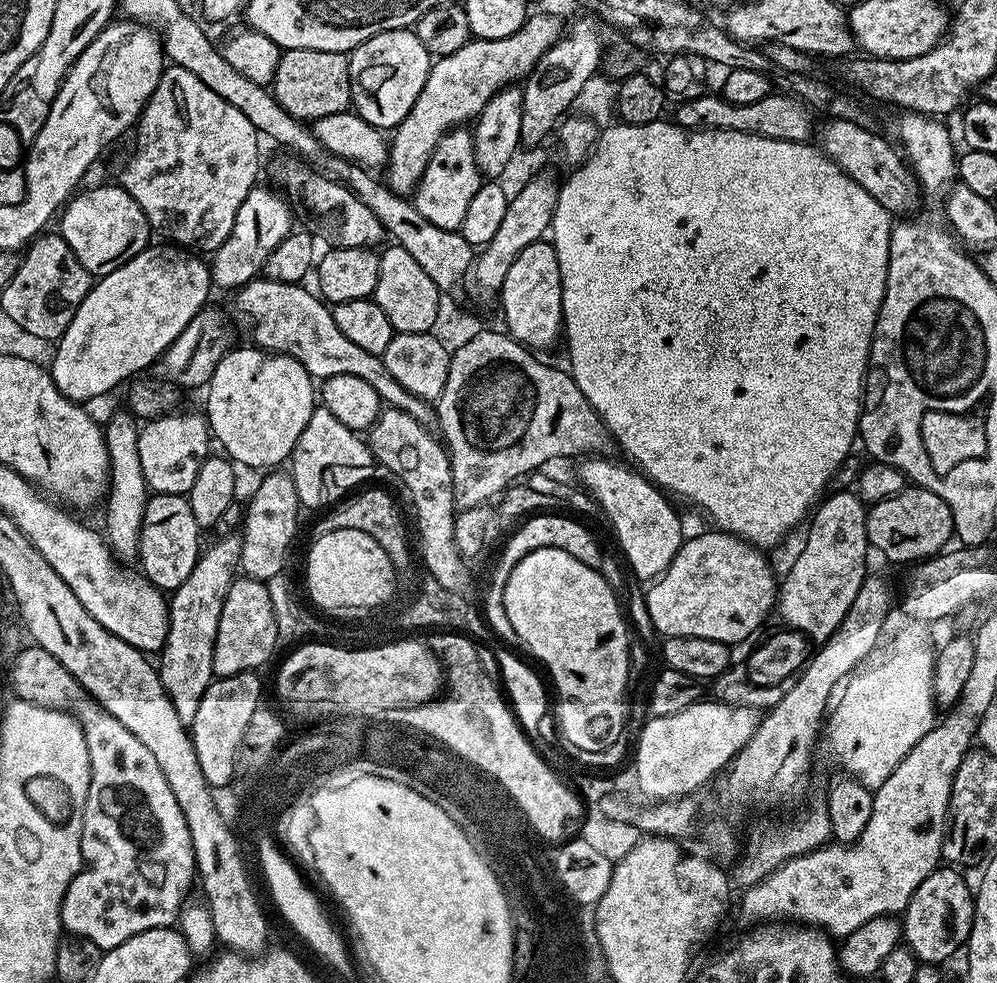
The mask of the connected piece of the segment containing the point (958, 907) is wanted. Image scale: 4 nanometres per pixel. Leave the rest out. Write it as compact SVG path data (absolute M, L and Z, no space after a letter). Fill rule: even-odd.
M952 866L937 867L914 890L907 908L902 913L902 940L922 964L943 965L968 942L974 918L973 889L964 881L963 871Z

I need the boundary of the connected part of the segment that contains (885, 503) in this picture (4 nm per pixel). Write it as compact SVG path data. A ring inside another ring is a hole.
M905 487L904 491L898 493L898 495L886 498L868 508L869 545L875 551L877 548L886 559L893 560L896 564L909 563L908 565L911 565L913 562L927 560L929 556L945 551L949 547L948 539L951 541L953 536L950 506L946 506L946 502L942 502L942 498L938 498L938 494L934 494L925 488Z

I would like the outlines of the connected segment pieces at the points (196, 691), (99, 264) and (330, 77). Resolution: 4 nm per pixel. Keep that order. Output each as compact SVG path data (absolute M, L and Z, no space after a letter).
M221 535L212 545L200 553L190 578L182 582L171 593L168 606L168 637L158 656L160 681L166 691L178 718L185 726L191 725L202 694L212 684L214 673L214 646L218 634L218 618L222 618L222 606L226 606L226 594L234 579L233 568L240 563L242 539L239 535Z
M112 184L92 188L89 192L77 191L58 216L58 235L68 243L70 250L74 250L78 262L82 262L87 272L96 278L118 270L118 266L137 256L150 244L148 219L142 206L138 206L124 188Z
M309 48L285 49L271 83L273 96L288 113L301 122L311 122L347 111L352 102L348 56L342 52Z

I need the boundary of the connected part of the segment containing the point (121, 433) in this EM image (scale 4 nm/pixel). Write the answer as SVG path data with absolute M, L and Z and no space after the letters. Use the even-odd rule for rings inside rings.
M121 410L109 418L103 425L104 441L108 447L110 465L110 491L106 496L108 504L108 532L106 543L117 561L135 561L140 546L140 527L144 517L144 507L148 504L150 489L142 474L142 462L138 458L138 438L140 428L131 412Z

